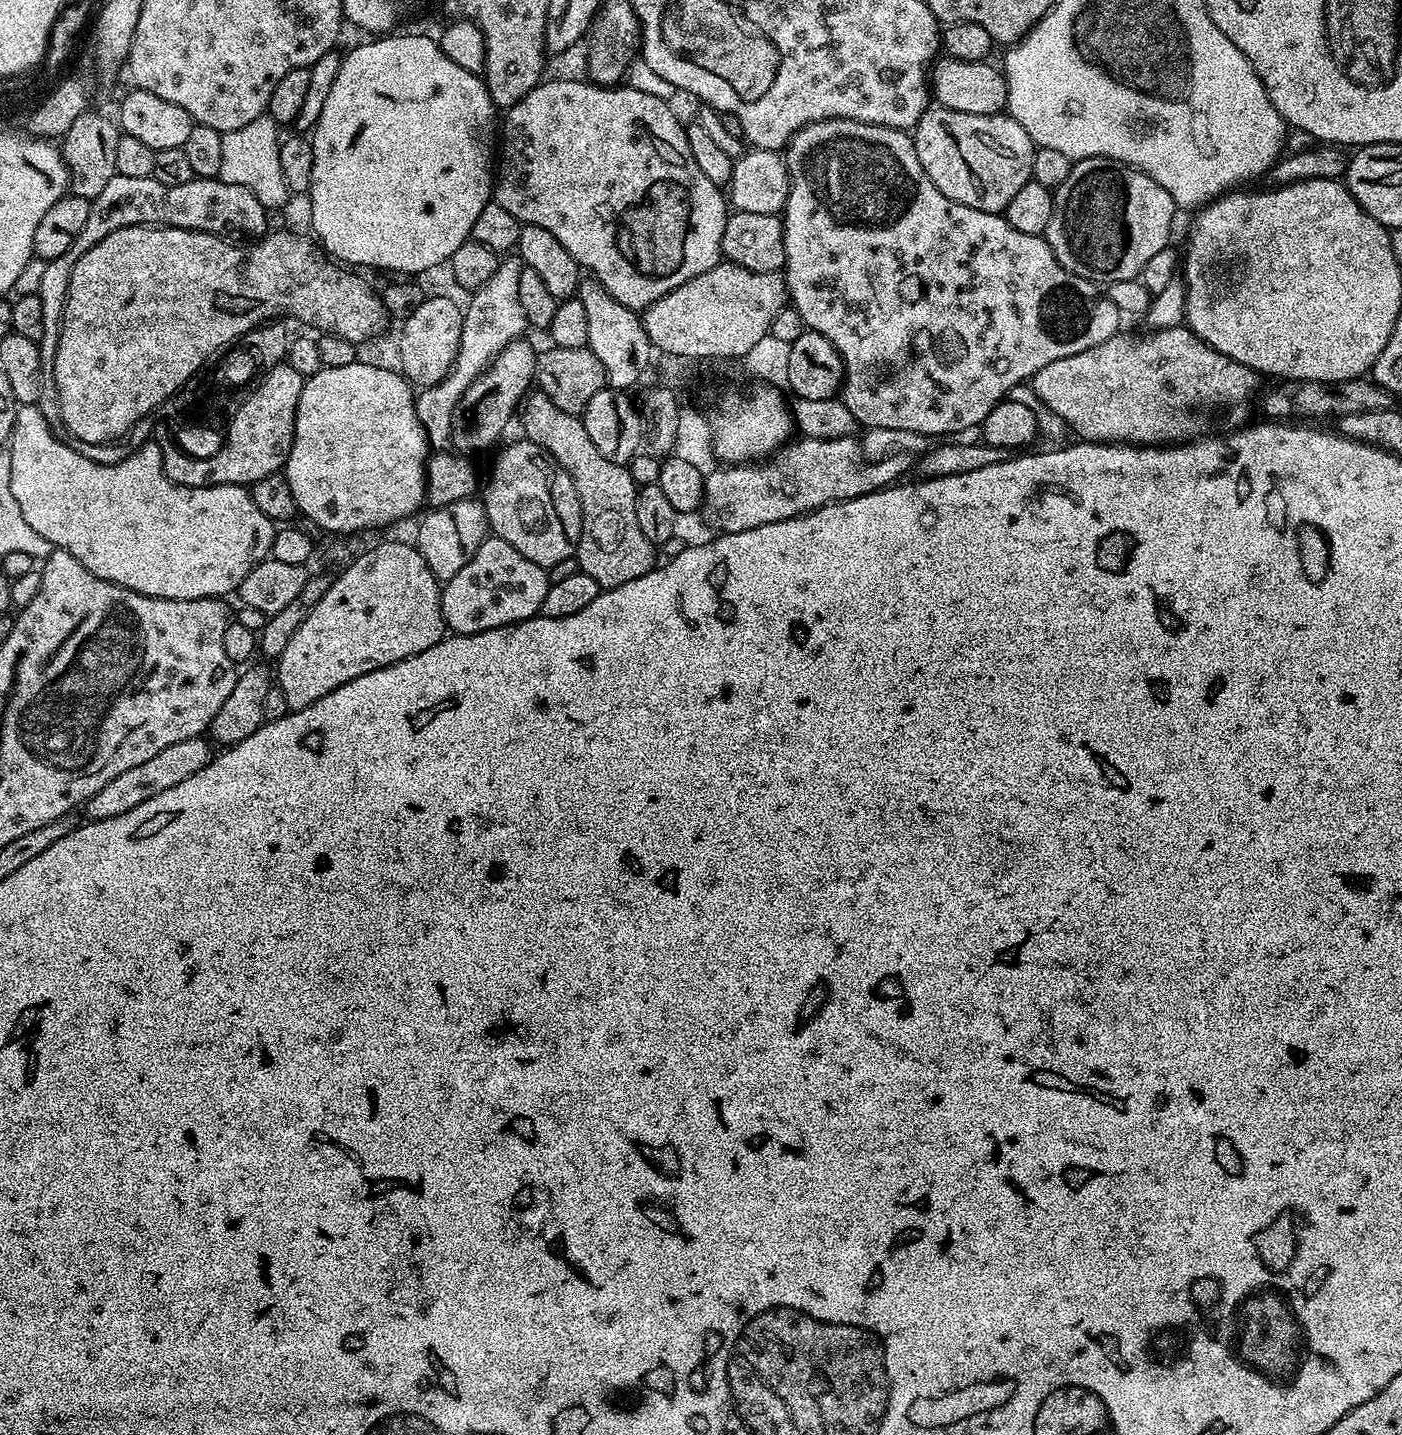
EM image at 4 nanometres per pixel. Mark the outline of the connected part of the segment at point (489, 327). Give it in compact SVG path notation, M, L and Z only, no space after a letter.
M512 254L501 259L498 270L490 277L490 282L471 293L469 300L472 301L469 302L468 308L466 304L463 309L462 338L458 342L458 354L454 358L451 370L446 374L446 378L442 378L431 388L423 389L416 396L416 413L433 449L444 450L449 447L452 422L468 387L492 365L492 359L509 342L521 339L525 335L524 328L529 327L526 310L522 310L522 302L518 302L518 278L521 267L519 255Z

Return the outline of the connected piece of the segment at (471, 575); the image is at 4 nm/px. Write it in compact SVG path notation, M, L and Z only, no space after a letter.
M489 535L482 546L478 546L472 560L466 562L466 566L462 566L462 570L458 570L458 574L443 585L440 605L445 625L453 633L473 636L476 632L505 628L507 624L530 620L539 613L548 586L545 568L518 554L510 542Z

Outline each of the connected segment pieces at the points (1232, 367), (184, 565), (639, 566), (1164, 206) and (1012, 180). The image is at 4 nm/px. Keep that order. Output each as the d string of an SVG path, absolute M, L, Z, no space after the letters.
M1187 326L1158 328L1150 334L1153 336L1142 336L1138 340L1124 335L1111 336L1106 342L1098 342L1098 346L1090 346L1090 350L1082 350L1082 354L1070 354L1070 358L1050 362L1050 366L1042 366L1042 370L1032 375L1030 383L1034 394L1054 410L1073 433L1076 431L1081 441L1137 446L1183 444L1197 435L1196 420L1207 412L1215 408L1236 408L1257 395L1261 373L1214 350Z
M22 404L17 407L16 421L12 427L10 443L6 450L10 454L10 490L14 490L14 498L22 510L22 518L26 518L26 522L30 522L30 527L38 530L38 534L42 534L42 538L46 538L46 542L50 542L53 549L74 554L74 558L78 558L78 562L82 562L82 566L86 566L86 570L90 570L90 574L94 574L106 582L114 582L118 586L134 590L138 594L158 598L182 598L183 600L224 598L227 597L227 592L235 593L239 589L242 578L246 578L246 574L250 574L250 570L254 570L254 566L269 559L274 534L278 528L270 518L266 518L266 514L262 514L262 510L258 510L258 506L254 506L251 491L238 484L187 488L170 482L170 478L166 478L164 473L160 448L154 442L139 445L129 456L117 464L90 462L90 458L82 458L82 454L70 450L70 446L66 446L63 440L53 434L46 418L42 418L39 404Z
M529 391L522 401L522 416L523 412L523 435L530 442L542 445L556 465L574 482L582 518L575 554L580 571L590 574L590 578L594 578L594 582L598 582L604 590L642 578L642 574L657 563L657 549L638 527L638 514L634 514L638 485L630 478L627 467L605 458L598 446L590 442L583 419L566 414L566 410L558 410L544 392Z
M1101 156L1075 161L1066 182L1054 190L1052 201L1054 214L1050 214L1046 239L1053 254L1063 268L1100 286L1137 279L1150 257L1169 247L1168 220L1178 212L1177 205L1169 201L1167 188L1160 188L1135 166Z
M929 106L917 122L912 136L922 170L954 202L983 212L1003 213L1004 207L1032 179L1037 145L1032 134L1014 116L966 114Z

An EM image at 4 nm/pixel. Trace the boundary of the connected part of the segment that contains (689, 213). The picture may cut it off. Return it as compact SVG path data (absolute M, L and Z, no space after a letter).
M548 80L537 84L522 102L507 109L502 116L502 139L498 144L498 171L494 176L494 200L502 206L502 210L510 210L521 225L533 224L542 226L542 230L550 230L566 250L580 263L585 273L591 274L600 281L622 306L633 310L643 310L651 306L658 298L670 294L682 282L690 282L690 278L698 278L698 274L706 274L714 265L721 263L722 230L726 230L726 222L730 215L730 204L722 191L721 185L710 182L706 174L694 162L694 154L690 154L690 142L685 125L680 125L678 117L672 113L672 104L667 100L654 98L654 94L642 94L642 90L634 90L627 86L601 86L581 80Z

